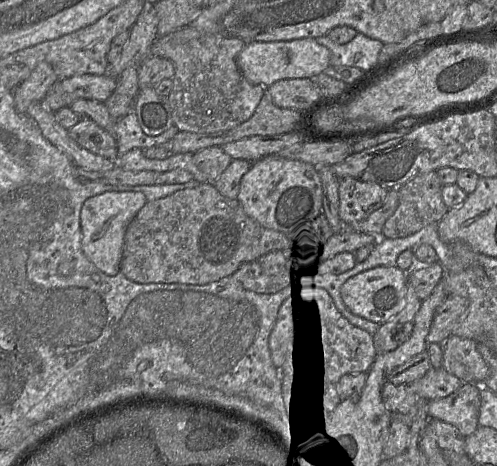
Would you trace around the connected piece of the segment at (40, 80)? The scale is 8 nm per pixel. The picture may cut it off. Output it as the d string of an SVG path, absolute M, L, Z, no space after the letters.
M39 63L30 76L13 91L16 109L26 113L32 103L42 102L57 79L49 63Z

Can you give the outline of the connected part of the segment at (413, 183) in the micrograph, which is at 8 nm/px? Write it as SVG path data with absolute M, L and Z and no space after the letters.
M430 171L416 175L397 188L398 207L386 220L381 237L389 239L403 238L430 224L437 224L449 210L442 200L441 187L442 184L436 171Z

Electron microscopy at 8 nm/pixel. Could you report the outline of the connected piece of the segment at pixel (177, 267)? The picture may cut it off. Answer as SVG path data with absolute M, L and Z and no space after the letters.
M200 183L193 189L178 190L163 198L147 201L129 223L123 243L120 272L141 283L182 283L202 285L220 280L242 264L258 260L273 250L297 249L294 237L261 226L250 218L237 199L229 199L213 183Z

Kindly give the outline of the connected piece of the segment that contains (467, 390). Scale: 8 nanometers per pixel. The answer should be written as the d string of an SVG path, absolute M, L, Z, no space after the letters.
M463 383L454 393L426 402L429 419L440 420L455 426L468 437L479 427L481 385Z

